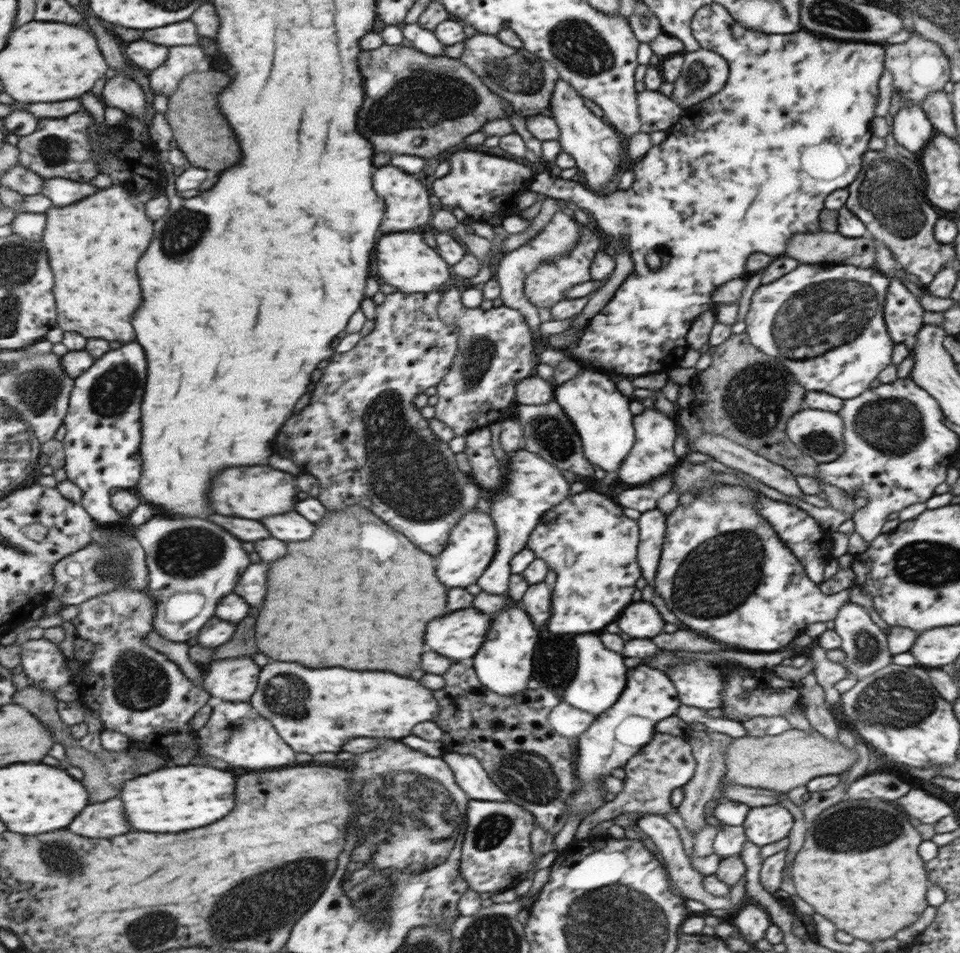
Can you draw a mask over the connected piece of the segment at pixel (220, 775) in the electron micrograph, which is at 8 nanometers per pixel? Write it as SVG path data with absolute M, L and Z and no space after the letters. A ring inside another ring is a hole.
M173 766L125 781L121 798L133 830L141 832L185 832L209 826L235 808L235 776L209 766Z

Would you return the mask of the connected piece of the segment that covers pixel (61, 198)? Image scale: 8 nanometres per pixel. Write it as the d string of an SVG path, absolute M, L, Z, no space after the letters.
M67 178L47 179L43 194L49 197L55 207L71 206L83 198L97 194L101 188L93 184L81 183Z

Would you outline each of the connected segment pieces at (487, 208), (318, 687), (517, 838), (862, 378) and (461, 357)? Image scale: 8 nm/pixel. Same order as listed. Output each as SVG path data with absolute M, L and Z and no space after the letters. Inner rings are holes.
M456 151L447 158L449 172L442 178L433 180L431 192L439 200L443 208L461 208L465 216L472 221L488 223L490 216L505 218L511 209L511 196L515 192L517 178L517 194L527 191L531 182L531 170L525 164L515 164L513 160L489 156L489 153Z
M273 662L265 666L259 690L250 703L273 723L285 742L301 754L339 754L349 738L402 739L411 734L415 725L431 721L439 713L434 691L415 678L383 670L313 670L297 662ZM271 682L273 686L269 686ZM277 682L281 682L279 690ZM269 688L273 688L273 692L269 692Z
M509 799L507 802L469 800L467 830L461 854L461 874L465 879L465 887L477 893L513 889L523 872L531 868L533 851L529 835L533 827L531 813Z
M799 264L793 272L781 276L767 286L759 286L753 292L744 318L745 334L751 345L787 366L787 370L791 370L791 374L795 374L795 378L799 378L799 382L807 386L807 390L825 392L841 400L858 397L869 389L869 384L877 378L877 374L890 364L894 342L887 333L883 319L887 286L890 286L890 279L879 270L863 270L855 266Z
M449 289L437 295L438 318L446 329L457 331L458 352L449 372L436 385L435 419L445 423L454 436L467 436L473 428L487 427L497 420L513 400L513 386L521 378L531 376L533 360L529 360L531 334L518 310L505 305L488 310L467 308L460 301L461 290Z

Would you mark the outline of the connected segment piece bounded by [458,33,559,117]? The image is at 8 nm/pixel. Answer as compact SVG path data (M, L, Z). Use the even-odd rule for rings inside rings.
M476 33L462 42L463 52L458 60L469 67L491 91L507 101L514 113L521 117L533 117L545 112L550 102L551 90L559 79L553 64L540 60L523 48L510 48L502 44L495 35Z

